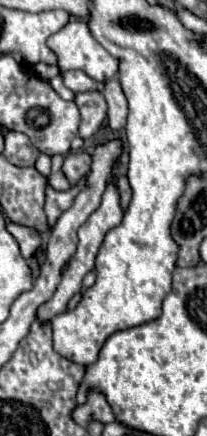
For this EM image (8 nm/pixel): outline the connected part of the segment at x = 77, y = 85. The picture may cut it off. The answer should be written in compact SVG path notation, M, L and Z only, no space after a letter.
M65 70L65 72L61 72L61 78L63 78L63 84L73 92L85 92L85 90L93 90L93 88L103 90L101 82L91 80L81 70Z

